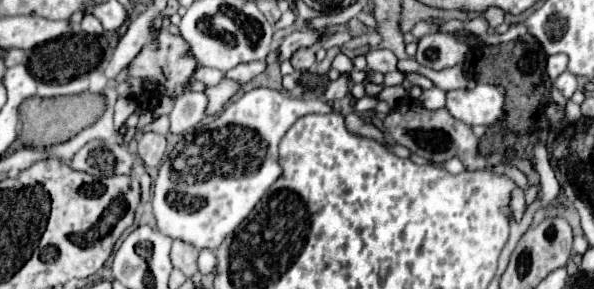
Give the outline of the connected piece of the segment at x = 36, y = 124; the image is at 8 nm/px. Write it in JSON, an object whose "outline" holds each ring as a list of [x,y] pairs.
{"outline":[[[83,92],[75,96],[57,96],[57,98],[39,98],[39,96],[27,98],[19,106],[19,114],[23,120],[19,140],[23,146],[39,146],[39,148],[67,142],[79,130],[95,124],[103,116],[103,110],[105,110],[105,96],[93,92]]]}

